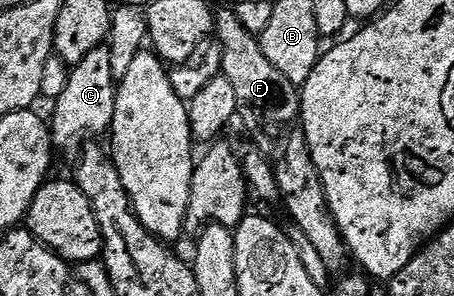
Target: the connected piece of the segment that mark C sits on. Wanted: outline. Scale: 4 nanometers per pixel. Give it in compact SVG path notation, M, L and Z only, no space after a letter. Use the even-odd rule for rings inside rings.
M106 45L92 49L84 61L70 67L70 77L68 85L64 85L64 93L60 93L60 97L52 103L52 142L59 152L77 152L83 141L97 140L109 132L114 123L119 82L120 79L113 75L112 53Z

